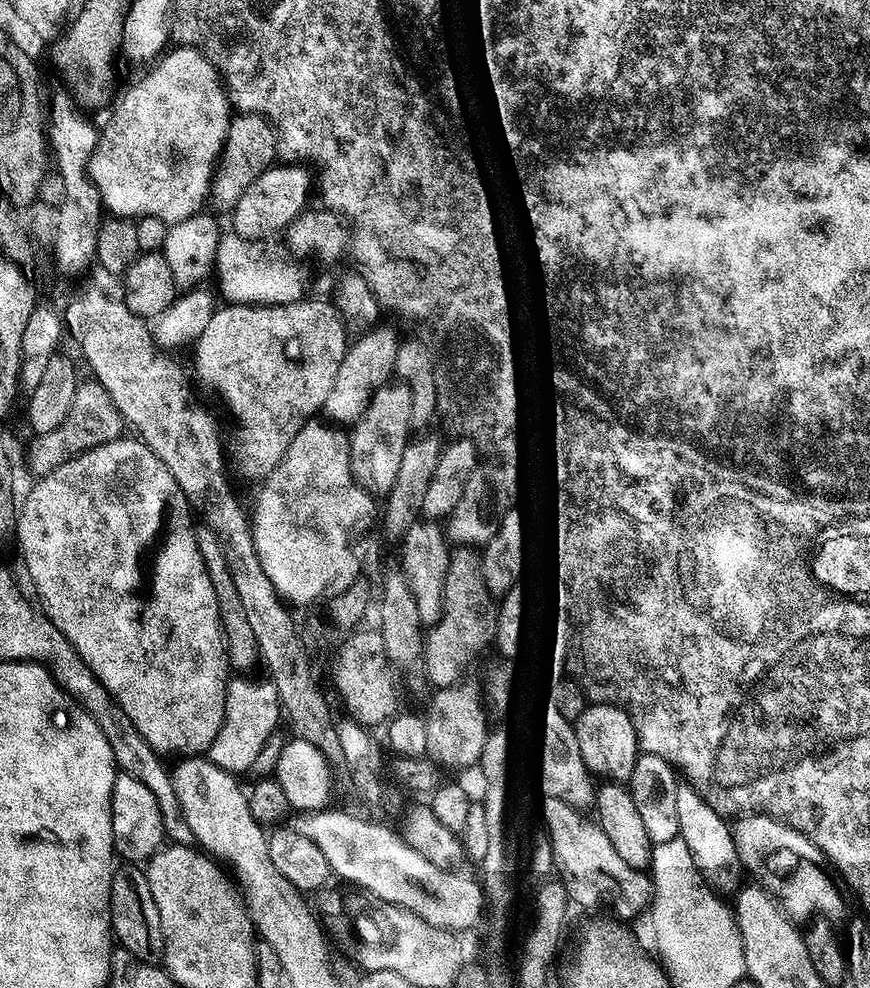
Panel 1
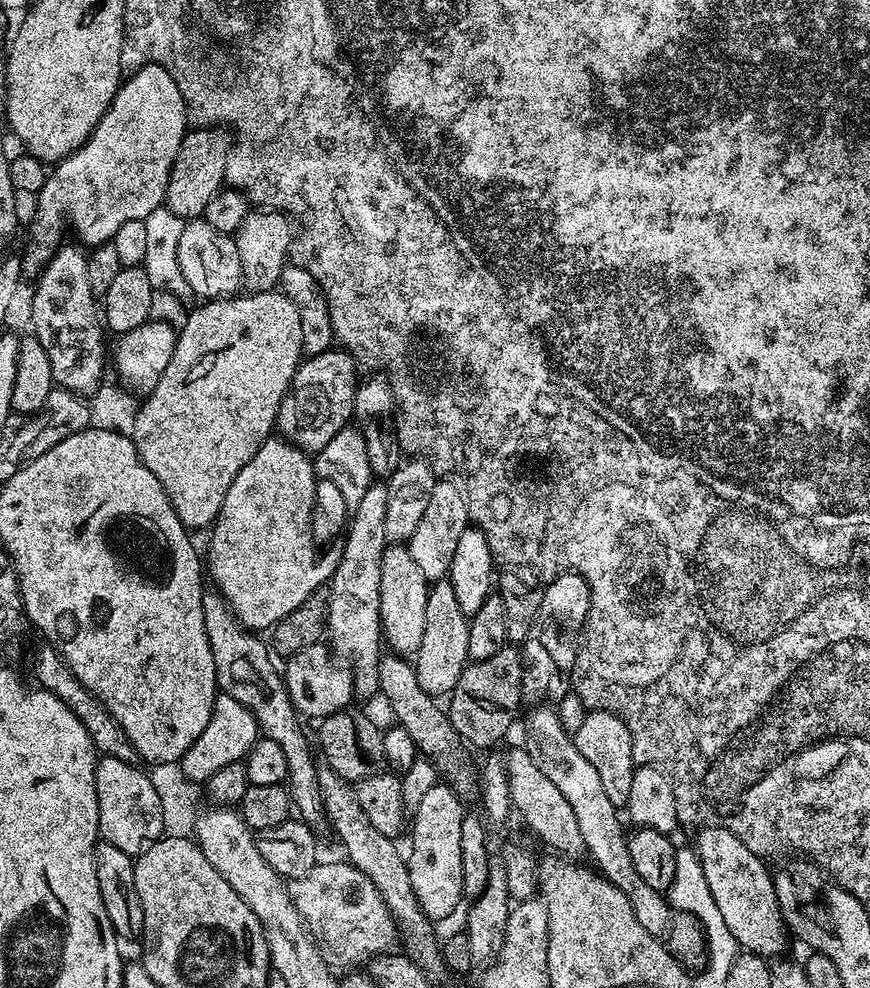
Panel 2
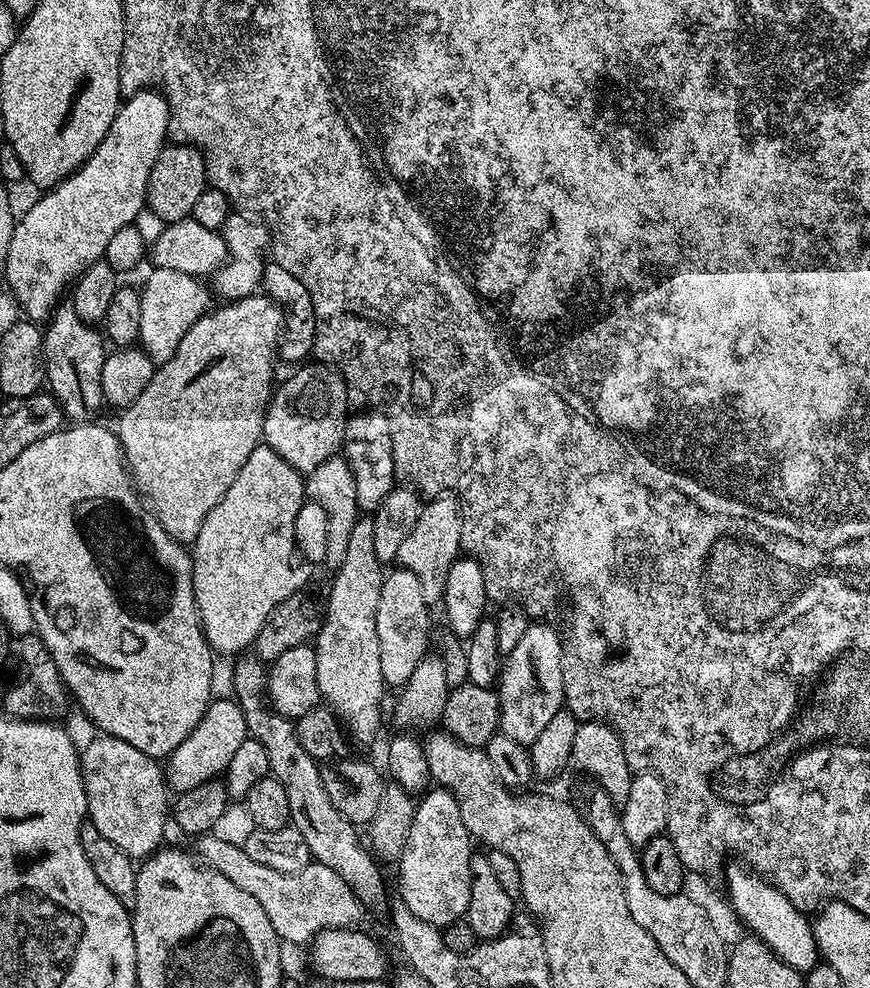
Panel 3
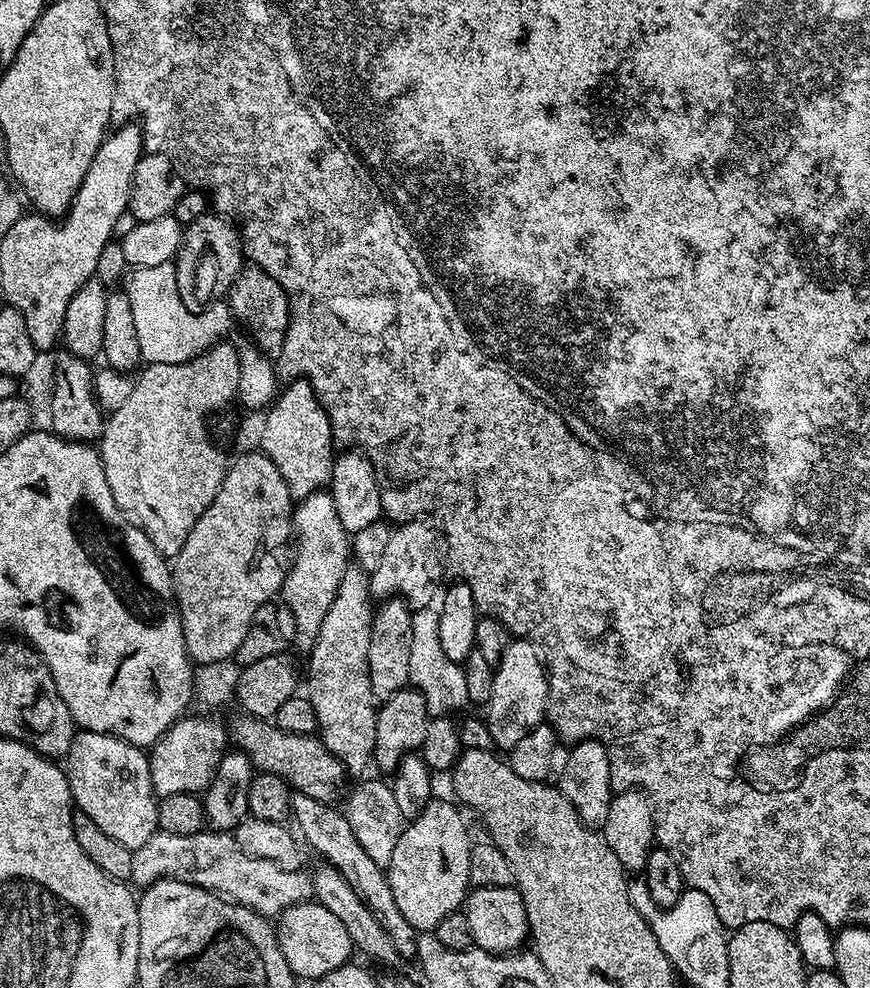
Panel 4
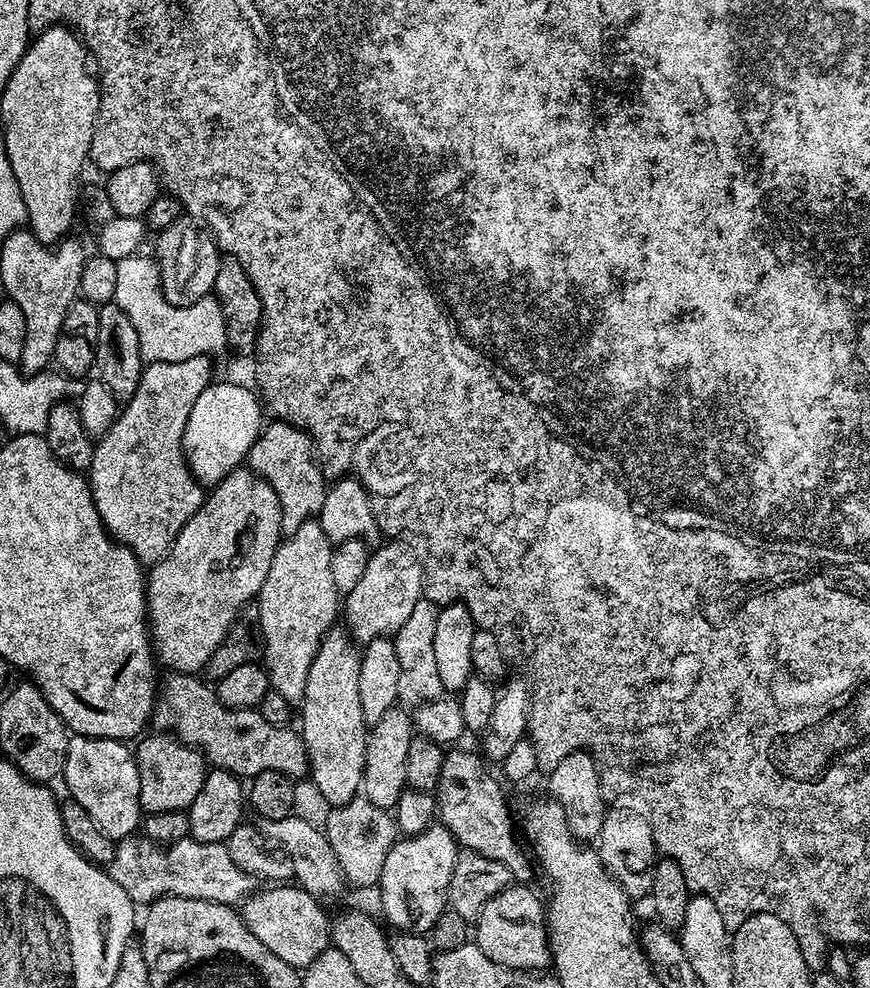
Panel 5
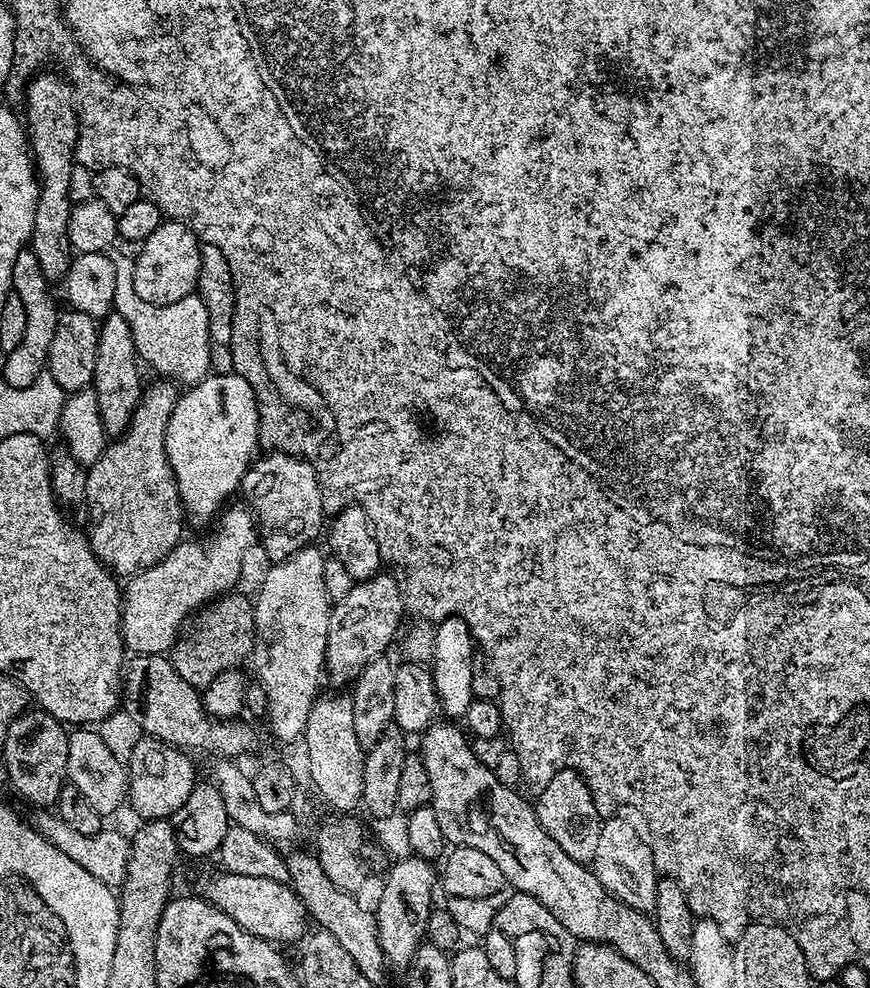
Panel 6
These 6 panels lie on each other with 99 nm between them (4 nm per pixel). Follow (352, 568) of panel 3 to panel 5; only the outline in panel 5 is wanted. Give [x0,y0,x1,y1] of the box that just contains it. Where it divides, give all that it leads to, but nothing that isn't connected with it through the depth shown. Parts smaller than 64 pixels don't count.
[299,626,370,808]

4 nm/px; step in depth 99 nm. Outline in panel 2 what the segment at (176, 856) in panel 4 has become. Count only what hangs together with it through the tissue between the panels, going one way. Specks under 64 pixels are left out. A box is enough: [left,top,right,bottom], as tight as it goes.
[290,862,398,970]

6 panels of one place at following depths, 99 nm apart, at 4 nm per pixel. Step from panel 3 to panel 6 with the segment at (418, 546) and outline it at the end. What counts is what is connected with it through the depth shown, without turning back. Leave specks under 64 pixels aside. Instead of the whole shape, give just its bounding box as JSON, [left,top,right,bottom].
[324,574,406,685]

